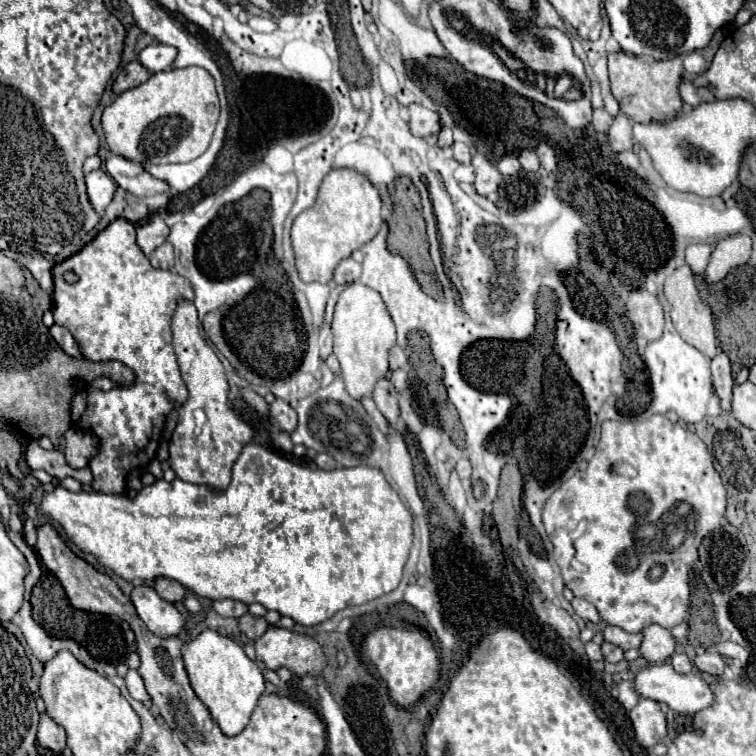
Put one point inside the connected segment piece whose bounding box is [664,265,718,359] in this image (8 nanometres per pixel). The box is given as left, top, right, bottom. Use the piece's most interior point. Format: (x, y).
(693, 319)

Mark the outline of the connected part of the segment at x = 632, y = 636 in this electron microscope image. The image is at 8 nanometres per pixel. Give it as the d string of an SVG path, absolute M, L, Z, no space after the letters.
M608 625L608 627L604 629L604 639L606 639L608 643L614 643L614 645L622 647L624 651L628 651L628 649L632 649L632 647L640 647L640 643L642 643L642 633L626 633L626 631L620 629L620 627Z

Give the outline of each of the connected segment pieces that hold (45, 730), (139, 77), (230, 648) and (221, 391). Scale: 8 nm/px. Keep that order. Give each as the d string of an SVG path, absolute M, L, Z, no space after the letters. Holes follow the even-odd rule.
M48 713L40 715L38 743L42 747L50 749L52 753L62 753L62 749L66 747L66 733L64 733L64 729Z
M132 61L132 63L128 63L128 65L120 71L120 75L116 77L112 89L114 89L116 93L124 93L126 89L132 89L132 87L148 81L150 75L152 75L150 71L144 71L144 67L140 67L140 61Z
M214 629L202 631L196 639L192 639L184 647L184 667L188 671L192 689L200 697L200 701L210 709L214 721L226 735L238 735L258 703L258 697L264 693L264 675L250 661L236 641L226 635L220 635Z
M182 299L172 317L174 351L178 355L178 365L182 379L188 387L188 399L178 409L178 423L170 441L170 467L174 473L188 483L212 487L212 491L226 491L232 475L232 465L242 453L244 445L252 441L252 429L244 423L228 403L228 381L224 367L212 347L202 339L198 331L198 311L192 301ZM204 409L208 421L200 431L196 431L194 411Z

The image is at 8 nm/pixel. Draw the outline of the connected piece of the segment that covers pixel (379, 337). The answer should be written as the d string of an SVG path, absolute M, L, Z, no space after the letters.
M350 283L336 303L332 333L334 355L340 361L348 393L354 399L370 397L376 381L388 373L388 349L396 343L396 329L380 293L362 283Z

